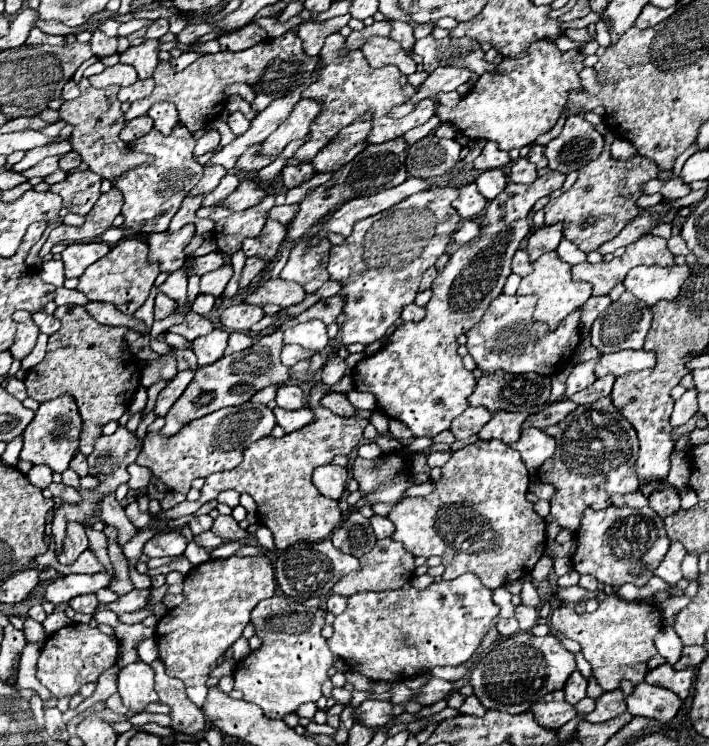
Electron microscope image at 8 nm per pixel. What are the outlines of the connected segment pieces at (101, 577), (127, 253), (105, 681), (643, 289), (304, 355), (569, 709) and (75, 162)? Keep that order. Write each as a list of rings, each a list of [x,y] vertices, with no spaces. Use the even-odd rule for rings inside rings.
[[[98,572],[98,574],[68,574],[68,576],[58,576],[56,580],[52,580],[44,592],[42,598],[52,602],[54,606],[64,604],[68,600],[72,600],[74,596],[82,596],[82,594],[90,594],[90,592],[98,592],[100,588],[106,588],[110,584],[110,578],[106,576],[106,572]]]
[[[140,238],[120,240],[104,258],[84,270],[84,274],[78,278],[80,282],[76,290],[84,292],[90,302],[110,302],[122,314],[134,314],[148,298],[154,280],[161,272],[158,264],[148,262],[148,252],[148,244]]]
[[[112,666],[110,670],[106,670],[106,672],[100,676],[94,694],[92,694],[90,698],[82,700],[82,704],[80,704],[78,708],[74,708],[74,710],[66,710],[66,712],[64,712],[64,720],[68,722],[70,718],[74,718],[76,714],[80,714],[82,710],[90,708],[90,706],[96,704],[96,702],[106,702],[106,698],[112,696],[112,694],[116,692],[116,674],[118,674],[118,666]]]
[[[638,266],[632,268],[624,280],[626,290],[634,292],[642,302],[648,306],[656,304],[658,300],[674,300],[680,294],[684,282],[690,276],[690,266]]]
[[[284,346],[284,350],[282,350],[282,364],[294,366],[296,362],[308,360],[308,358],[312,358],[312,356],[314,356],[314,352],[302,350],[302,346]]]
[[[562,690],[546,694],[542,700],[538,700],[530,708],[530,712],[534,714],[534,718],[536,718],[536,722],[540,726],[552,728],[552,730],[558,730],[560,726],[564,726],[566,722],[576,718],[574,706],[564,700],[564,692]]]
[[[68,152],[68,154],[64,154],[62,160],[60,160],[60,170],[64,170],[64,172],[76,170],[76,168],[80,166],[80,162],[82,162],[82,158],[80,158],[78,152]]]

